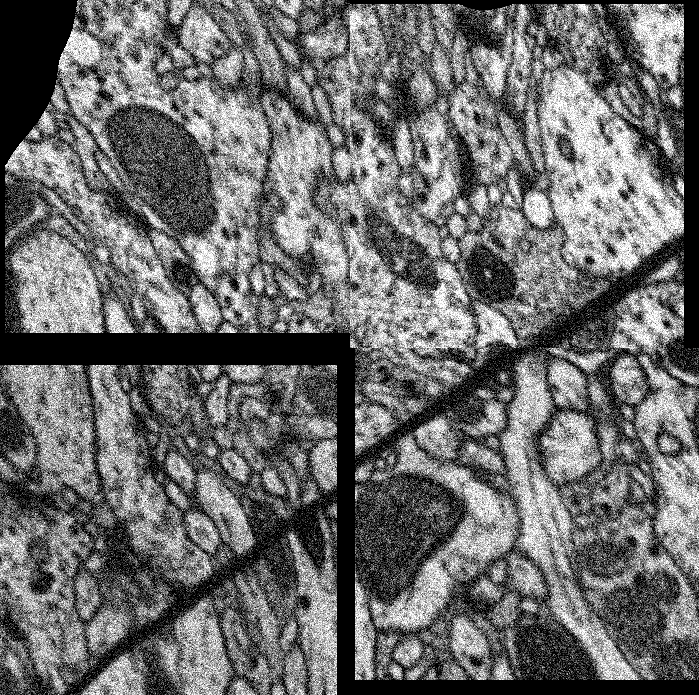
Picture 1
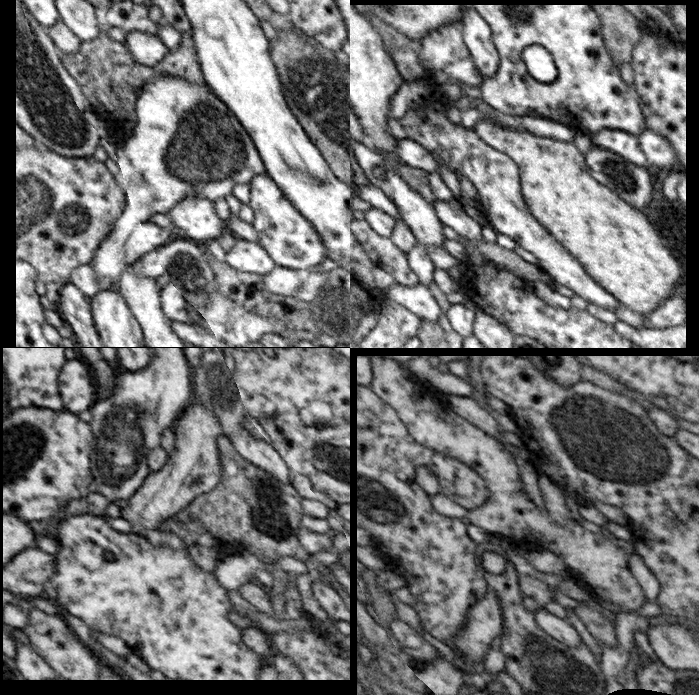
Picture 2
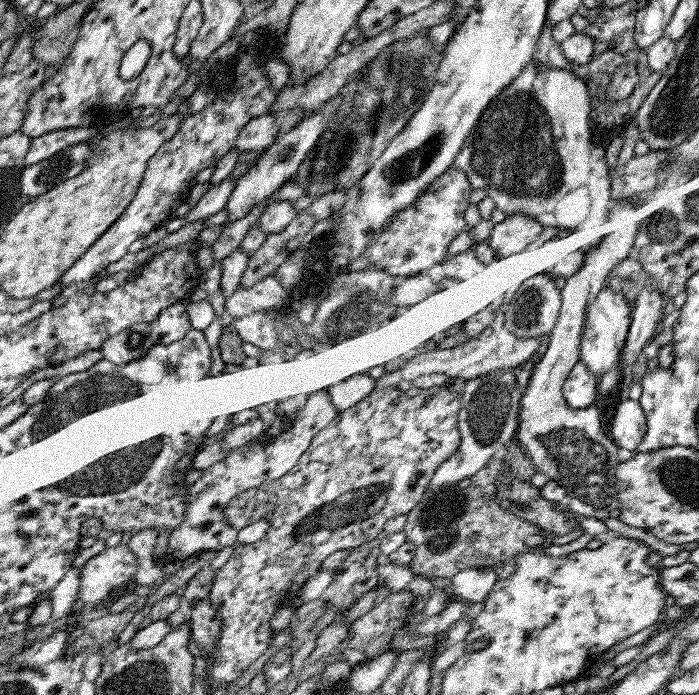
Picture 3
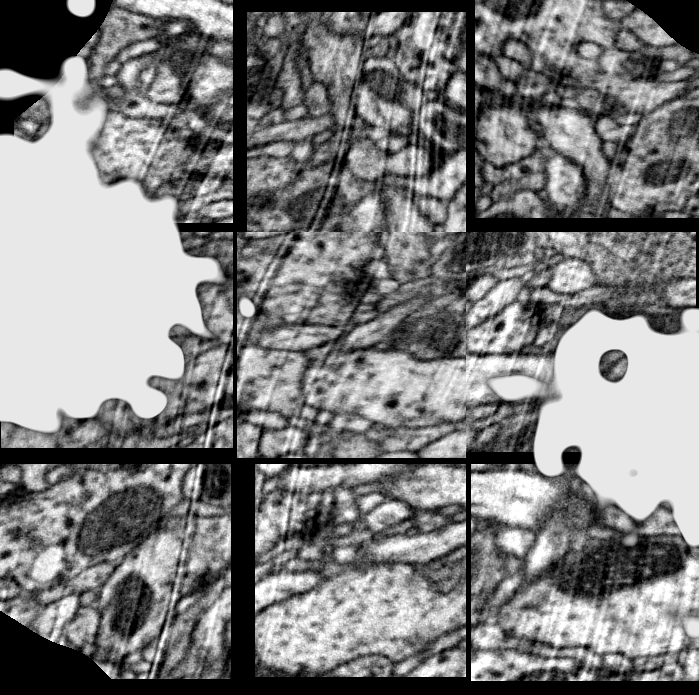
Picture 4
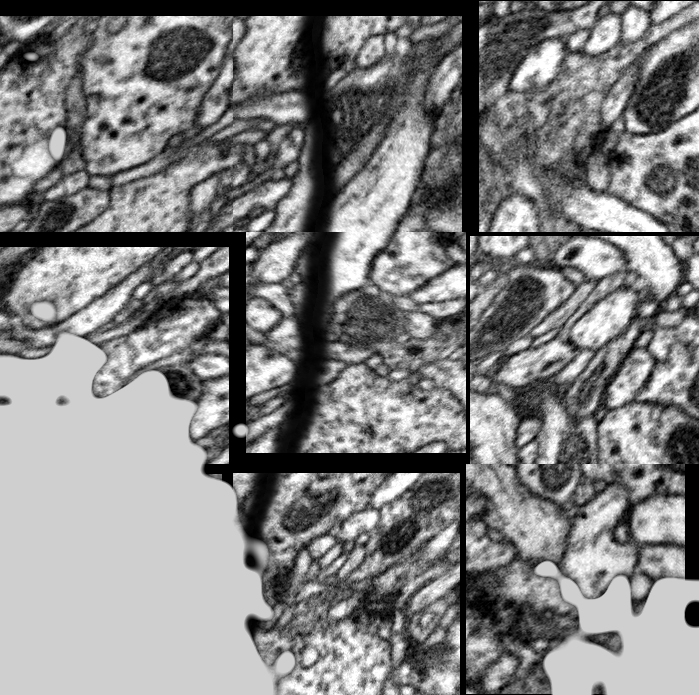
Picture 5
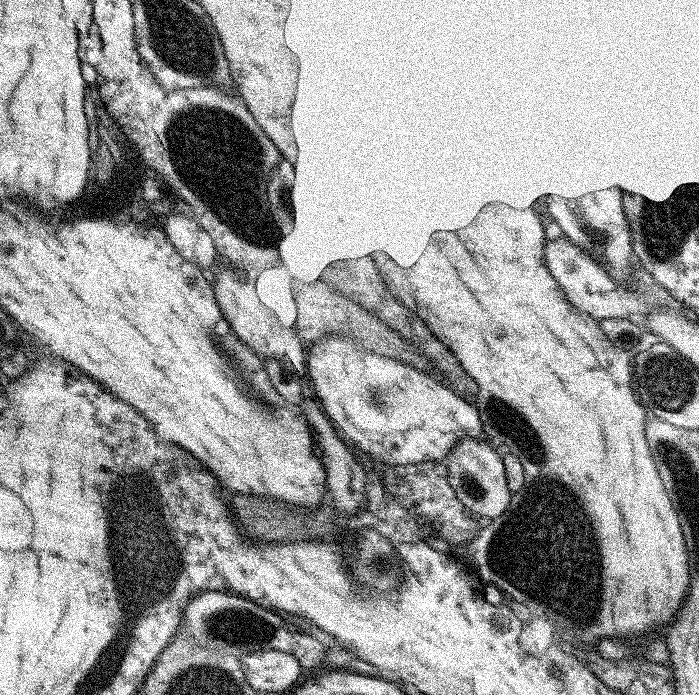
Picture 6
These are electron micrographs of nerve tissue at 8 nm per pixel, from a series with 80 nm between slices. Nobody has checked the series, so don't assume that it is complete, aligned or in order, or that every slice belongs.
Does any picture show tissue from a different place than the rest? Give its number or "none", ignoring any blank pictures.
6

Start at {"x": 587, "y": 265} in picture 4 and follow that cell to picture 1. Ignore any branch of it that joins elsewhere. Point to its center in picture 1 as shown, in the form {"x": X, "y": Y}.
{"x": 434, "y": 434}

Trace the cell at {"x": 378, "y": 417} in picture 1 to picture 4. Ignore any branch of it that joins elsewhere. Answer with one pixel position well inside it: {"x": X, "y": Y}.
{"x": 512, "y": 329}

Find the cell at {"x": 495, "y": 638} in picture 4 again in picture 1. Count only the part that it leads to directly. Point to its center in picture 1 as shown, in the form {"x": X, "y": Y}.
{"x": 87, "y": 597}

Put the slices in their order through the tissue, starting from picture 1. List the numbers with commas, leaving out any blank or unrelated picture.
1, 3, 2, 5, 4

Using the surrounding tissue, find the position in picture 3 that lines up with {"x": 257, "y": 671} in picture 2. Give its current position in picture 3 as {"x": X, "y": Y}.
{"x": 457, "y": 681}

